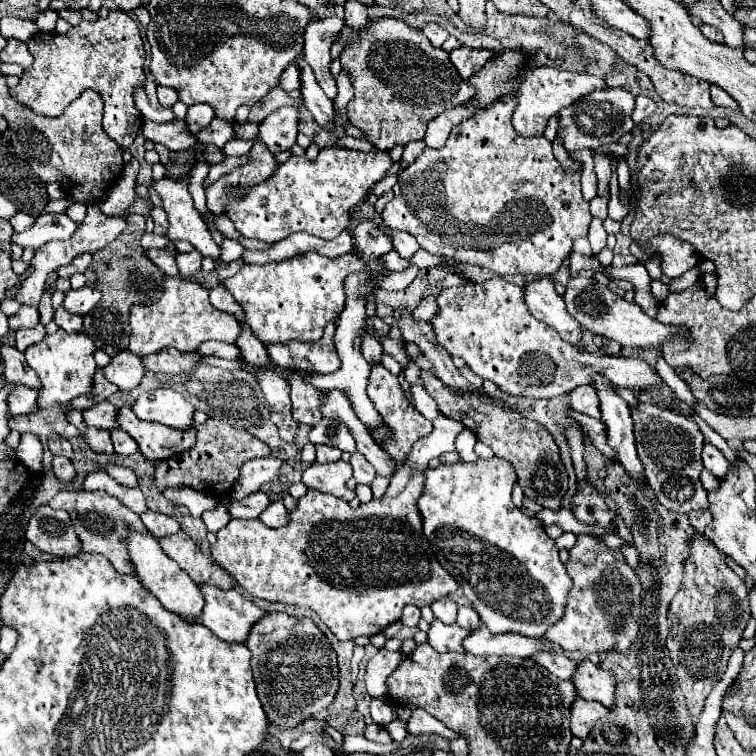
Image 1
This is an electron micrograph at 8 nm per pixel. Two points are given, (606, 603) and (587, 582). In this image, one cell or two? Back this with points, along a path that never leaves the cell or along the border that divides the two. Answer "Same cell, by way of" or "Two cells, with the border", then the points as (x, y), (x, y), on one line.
Same cell, by way of (599, 590)

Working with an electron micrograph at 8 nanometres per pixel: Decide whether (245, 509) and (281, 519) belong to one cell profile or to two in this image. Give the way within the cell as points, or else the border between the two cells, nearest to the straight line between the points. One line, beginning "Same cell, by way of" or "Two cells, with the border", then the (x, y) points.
Two cells, with the border (259, 518), (259, 515), (261, 515), (261, 513), (264, 513), (265, 509), (267, 509), (267, 507), (269, 506), (270, 499)

